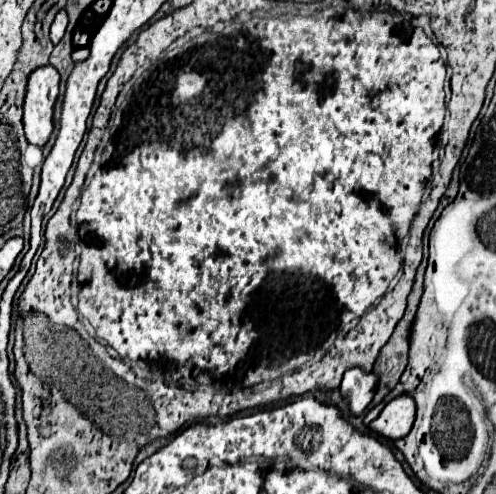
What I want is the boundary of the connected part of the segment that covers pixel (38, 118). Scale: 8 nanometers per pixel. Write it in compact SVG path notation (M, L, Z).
M52 65L38 67L28 77L24 97L24 131L26 139L38 147L48 141L54 123L52 109L60 89L60 75Z

